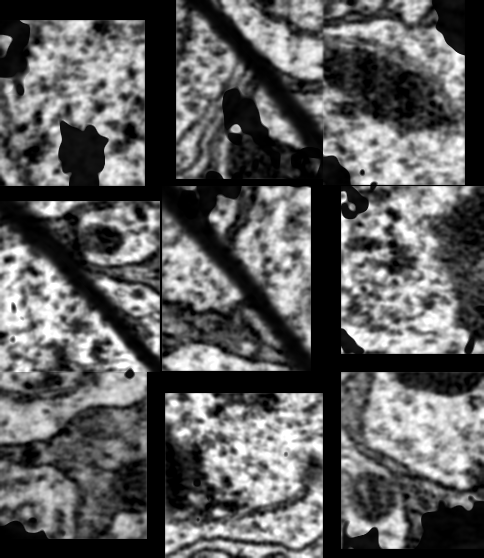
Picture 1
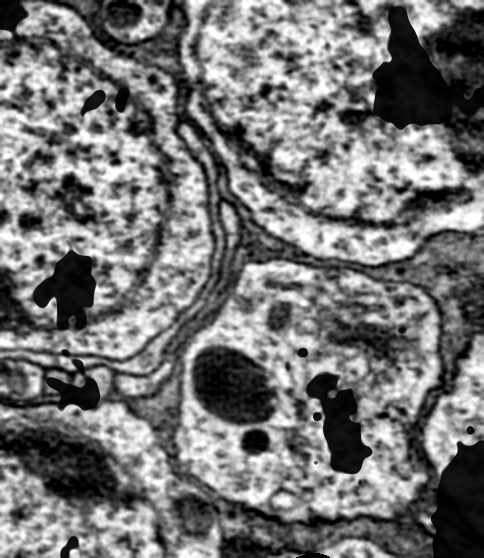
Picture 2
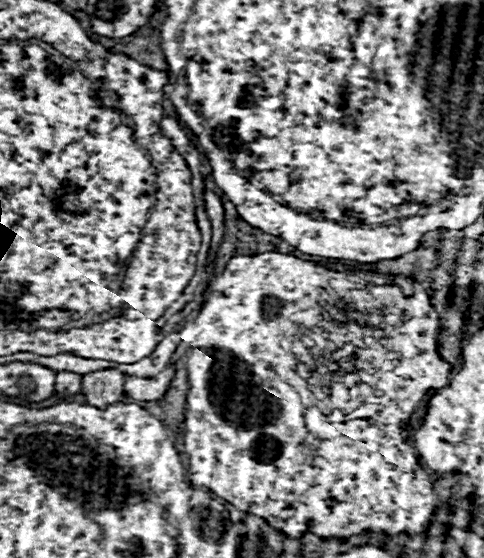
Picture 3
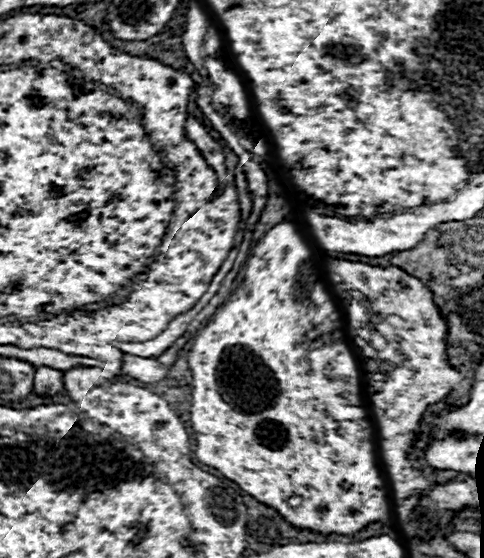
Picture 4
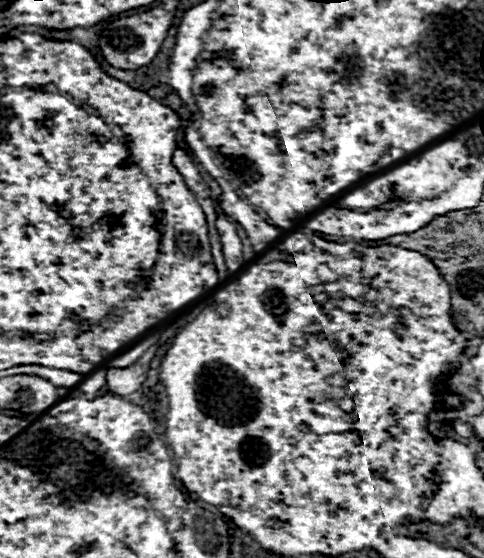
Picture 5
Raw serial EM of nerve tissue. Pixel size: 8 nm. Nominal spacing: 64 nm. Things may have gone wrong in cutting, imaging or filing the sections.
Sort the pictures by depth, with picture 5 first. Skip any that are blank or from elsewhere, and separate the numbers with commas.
5, 4, 3, 2, 1

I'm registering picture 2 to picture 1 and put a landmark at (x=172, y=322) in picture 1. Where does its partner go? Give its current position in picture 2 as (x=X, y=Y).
(x=325, y=518)

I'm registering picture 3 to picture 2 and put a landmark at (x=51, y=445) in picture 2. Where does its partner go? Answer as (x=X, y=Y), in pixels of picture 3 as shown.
(x=61, y=451)

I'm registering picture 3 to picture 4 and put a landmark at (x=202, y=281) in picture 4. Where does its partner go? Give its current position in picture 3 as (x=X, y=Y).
(x=167, y=290)

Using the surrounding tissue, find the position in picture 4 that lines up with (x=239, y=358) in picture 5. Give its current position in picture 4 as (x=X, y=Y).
(x=257, y=345)

